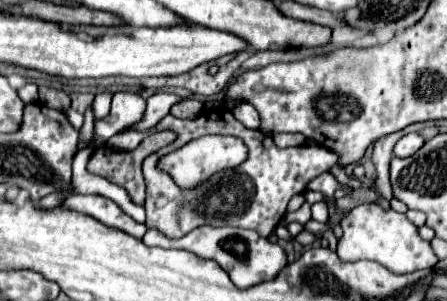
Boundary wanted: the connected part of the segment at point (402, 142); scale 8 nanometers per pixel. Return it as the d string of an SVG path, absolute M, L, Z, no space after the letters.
M406 134L396 142L394 156L398 156L398 158L412 156L414 152L418 152L422 148L422 144L424 144L424 138L420 134Z

